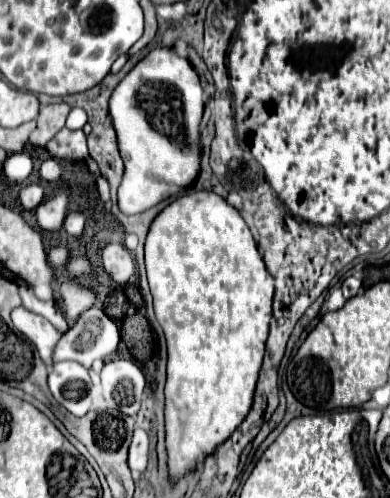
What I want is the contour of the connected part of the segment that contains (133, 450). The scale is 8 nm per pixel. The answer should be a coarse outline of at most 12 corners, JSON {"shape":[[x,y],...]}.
{"shape":[[134,429],[128,467],[134,479],[148,465],[148,433]]}

